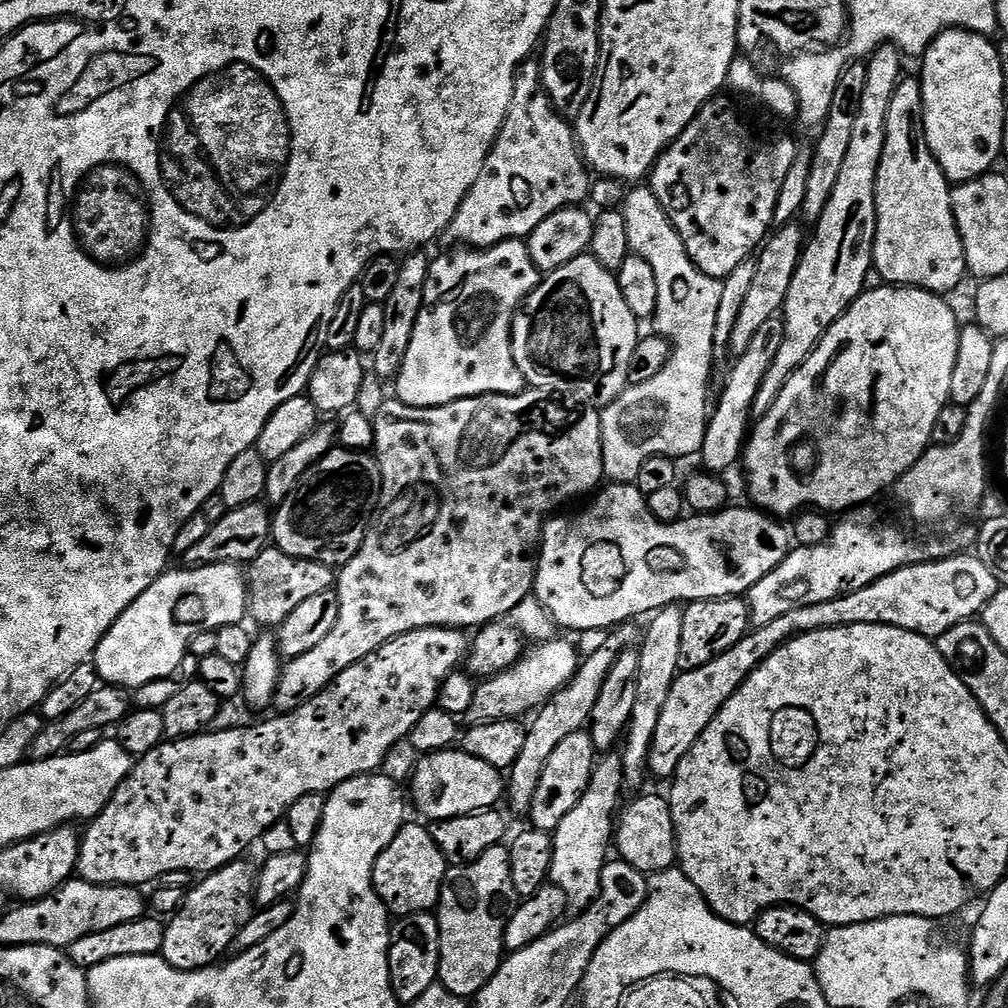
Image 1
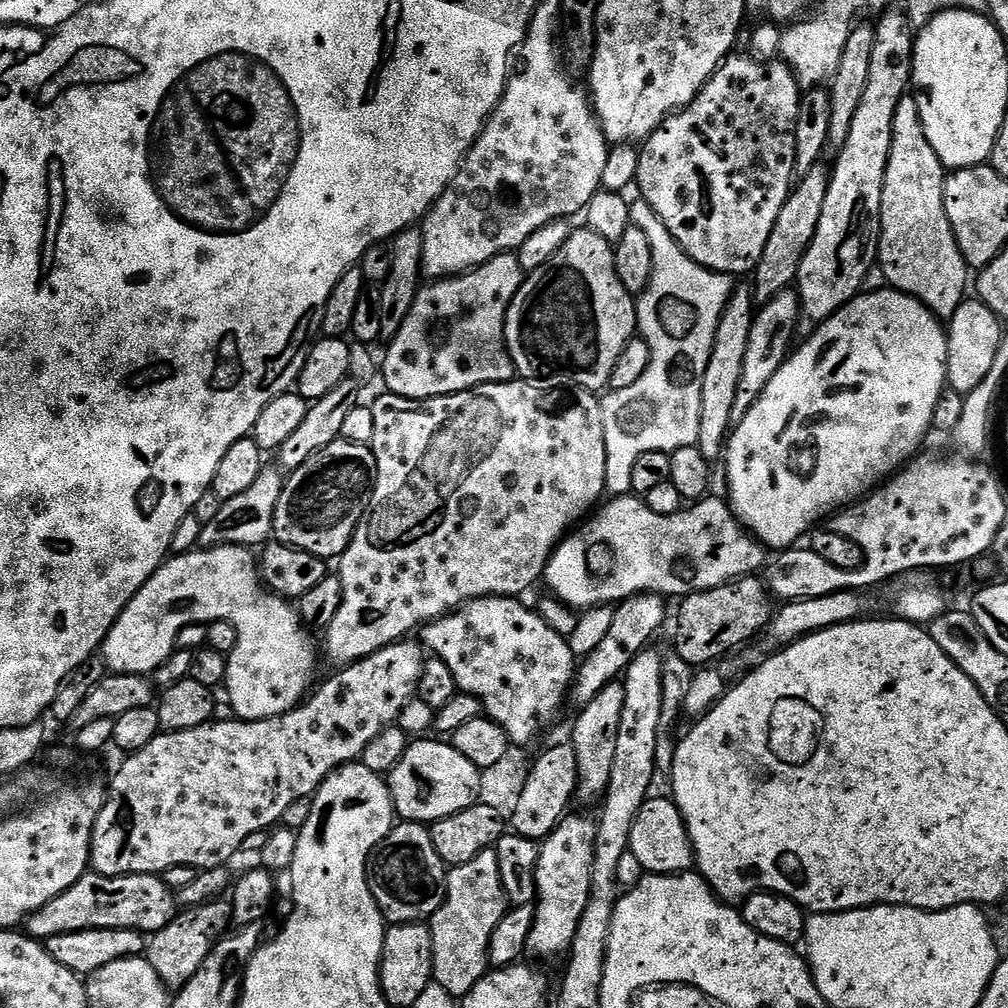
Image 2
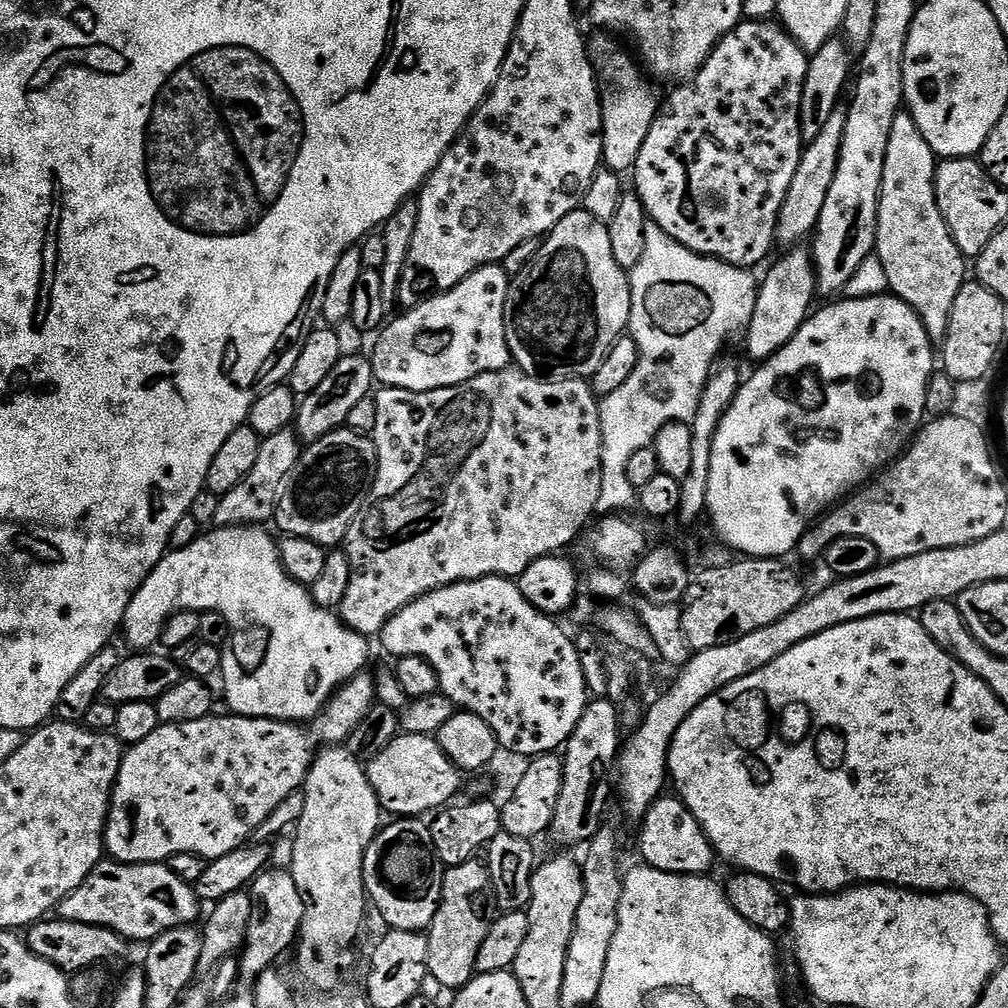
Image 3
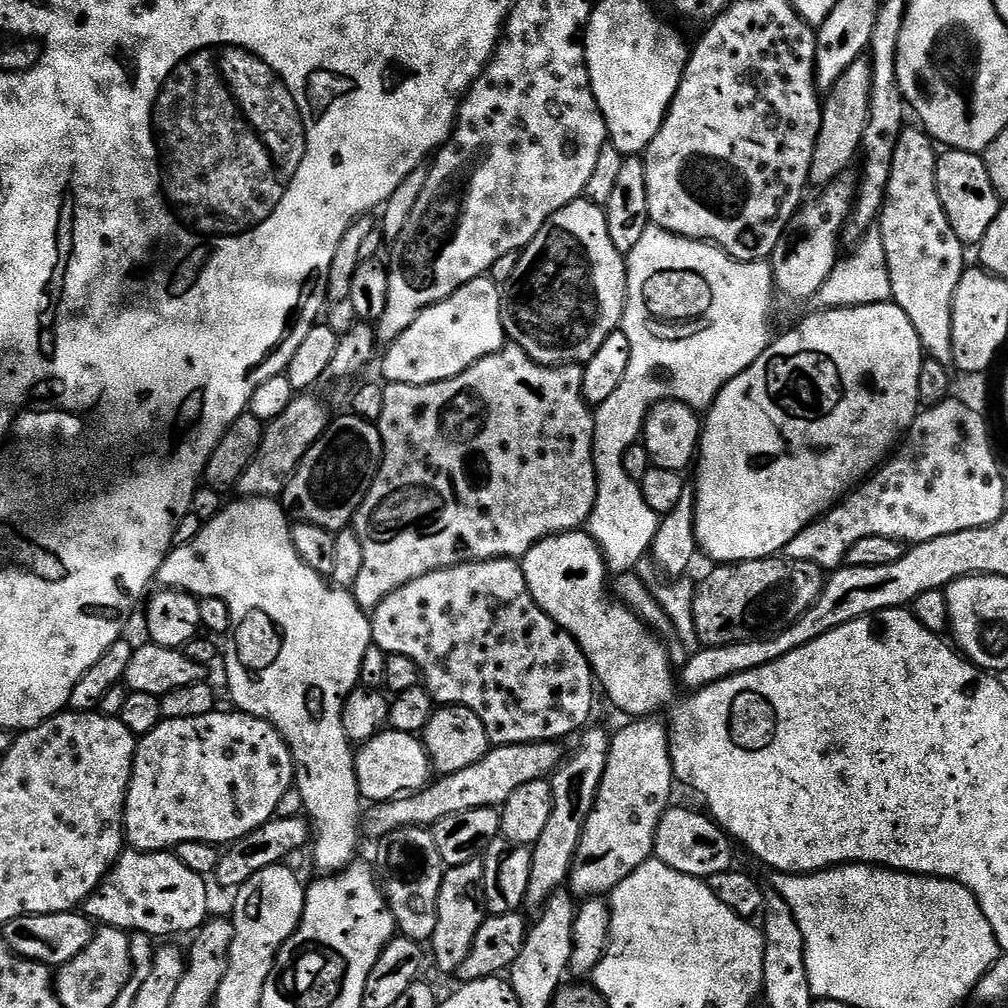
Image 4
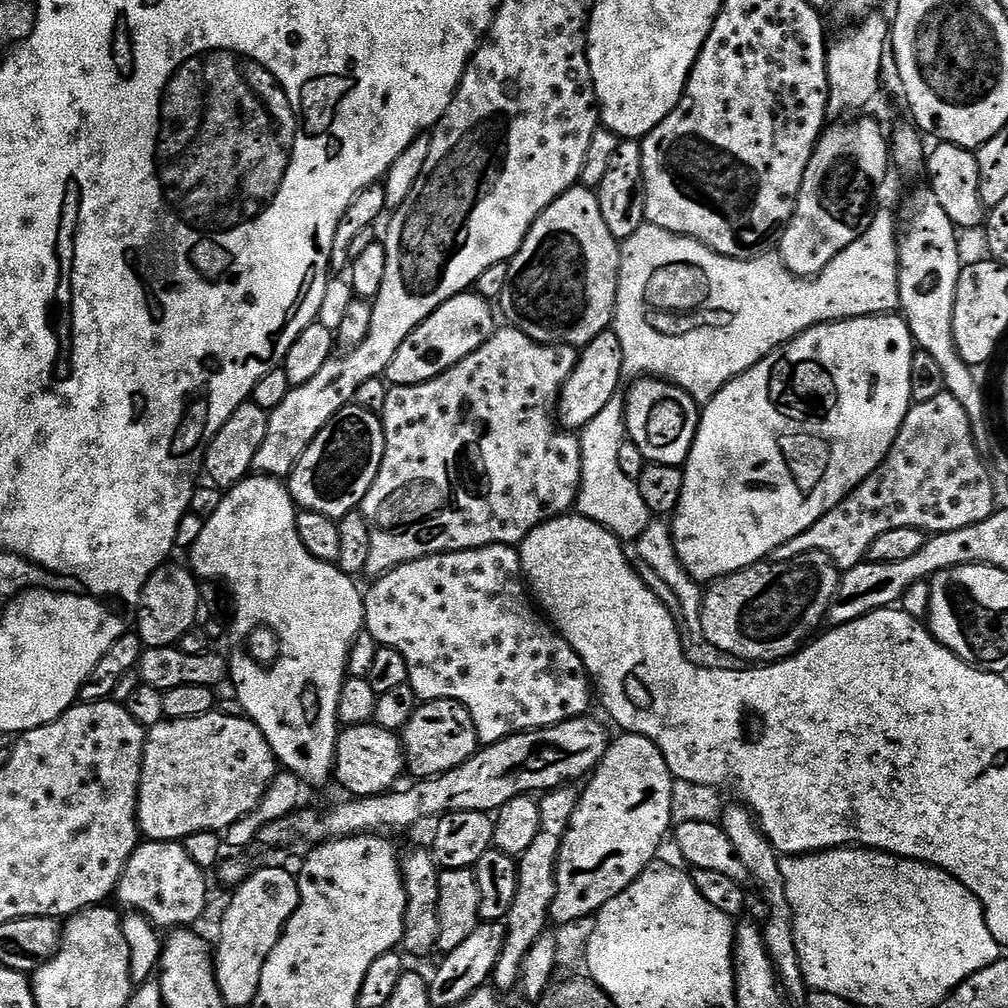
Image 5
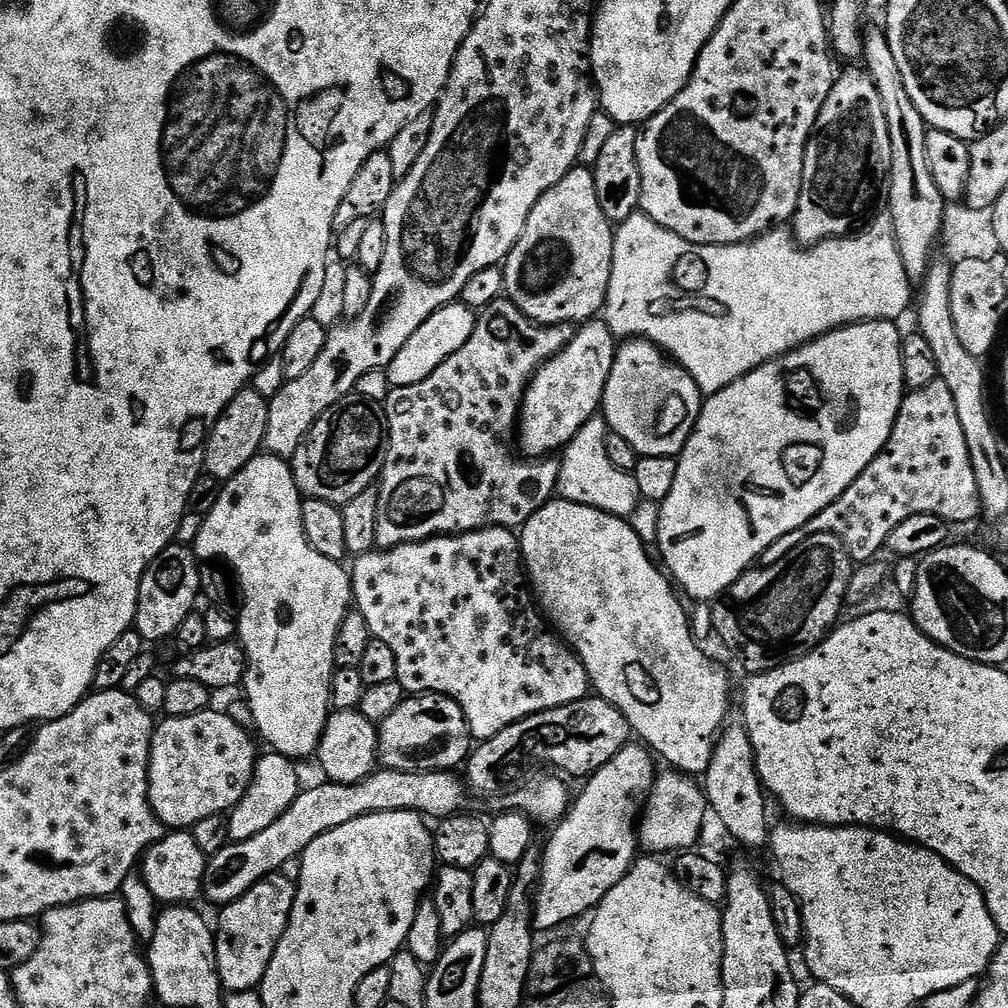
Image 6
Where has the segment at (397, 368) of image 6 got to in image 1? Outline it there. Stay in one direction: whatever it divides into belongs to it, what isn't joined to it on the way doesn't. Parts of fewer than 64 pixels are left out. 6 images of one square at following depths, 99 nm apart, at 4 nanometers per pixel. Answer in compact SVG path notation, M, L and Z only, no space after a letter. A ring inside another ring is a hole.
M523 239L504 240L500 244L495 244L492 248L469 248L467 246L456 246L453 252L444 252L440 257L432 260L432 265L426 278L424 287L424 305L418 314L418 322L414 322L414 336L410 338L410 346L406 349L406 356L402 358L400 372L394 378L396 384L395 399L406 402L406 406L418 406L419 408L433 408L449 404L462 398L471 396L485 396L491 392L504 394L523 392L526 381L522 370L514 362L514 350L512 349L512 320L516 313L520 311L520 306L529 294L536 289L537 284L542 279L539 268L534 266L534 258L530 258L530 250Z

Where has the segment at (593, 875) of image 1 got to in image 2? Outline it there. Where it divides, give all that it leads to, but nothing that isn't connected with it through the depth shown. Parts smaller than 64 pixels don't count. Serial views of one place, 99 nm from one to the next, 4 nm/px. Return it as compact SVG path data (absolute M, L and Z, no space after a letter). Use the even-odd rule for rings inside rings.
M565 815L559 826L540 844L536 867L536 917L527 947L527 951L536 956L563 957L571 949L574 934L578 934L578 926L582 922L582 914L590 902L596 820L572 815Z

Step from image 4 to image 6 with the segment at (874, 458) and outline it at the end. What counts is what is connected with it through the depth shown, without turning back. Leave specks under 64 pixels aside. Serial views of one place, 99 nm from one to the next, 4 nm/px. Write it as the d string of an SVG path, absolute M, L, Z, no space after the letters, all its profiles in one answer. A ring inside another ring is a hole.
M861 320L859 324L845 324L843 328L836 328L816 340L810 340L793 352L775 356L770 362L738 378L722 391L711 393L703 401L694 430L679 452L678 475L674 478L674 487L659 505L660 517L655 543L655 547L660 548L660 556L664 559L665 566L668 567L667 575L675 581L685 597L688 595L696 600L712 602L725 595L735 580L749 571L759 561L761 554L770 546L774 546L774 542L778 542L778 538L804 528L806 522L810 522L810 518L814 518L822 510L826 510L826 506L833 504L850 486L850 482L854 482L854 478L858 478L858 474L862 474L862 470L866 470L866 466L870 466L870 462L878 458L878 454L890 438L890 430L894 430L898 410L906 395L900 350L902 332L896 327L891 320Z

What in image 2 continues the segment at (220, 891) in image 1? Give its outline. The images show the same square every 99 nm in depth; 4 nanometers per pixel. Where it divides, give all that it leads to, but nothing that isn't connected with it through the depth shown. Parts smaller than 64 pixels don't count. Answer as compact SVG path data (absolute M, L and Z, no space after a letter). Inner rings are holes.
M221 898L185 907L161 932L155 933L147 941L146 958L150 966L154 966L165 988L179 990L183 984L190 982L190 978L198 974L198 966L206 962L213 944L222 939L229 931L228 924L232 923L232 905L227 899Z

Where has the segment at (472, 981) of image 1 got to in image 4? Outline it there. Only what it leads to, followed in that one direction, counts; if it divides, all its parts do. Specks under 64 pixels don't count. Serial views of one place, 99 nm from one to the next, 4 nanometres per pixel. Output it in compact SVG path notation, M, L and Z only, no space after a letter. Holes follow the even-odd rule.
M477 858L462 862L462 866L448 868L442 878L442 890L438 890L438 918L430 941L432 960L438 971L459 973L485 918L483 859Z

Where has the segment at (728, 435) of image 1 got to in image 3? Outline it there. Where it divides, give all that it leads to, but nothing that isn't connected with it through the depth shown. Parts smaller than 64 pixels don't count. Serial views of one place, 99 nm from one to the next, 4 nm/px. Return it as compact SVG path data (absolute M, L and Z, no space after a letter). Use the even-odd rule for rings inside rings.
M797 246L783 253L784 257L759 281L756 305L752 320L746 329L748 336L748 356L755 362L769 360L804 325L813 311L812 299L817 299L816 266L812 262L811 251L807 247Z

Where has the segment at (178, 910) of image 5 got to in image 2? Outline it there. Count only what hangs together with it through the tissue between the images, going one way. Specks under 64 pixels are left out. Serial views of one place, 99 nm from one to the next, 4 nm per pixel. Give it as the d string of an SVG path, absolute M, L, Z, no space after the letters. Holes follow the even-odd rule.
M87 871L70 890L58 894L42 910L26 921L27 935L47 942L54 934L70 934L78 930L95 928L129 928L135 932L155 934L161 932L178 915L178 896L159 875L103 876Z

